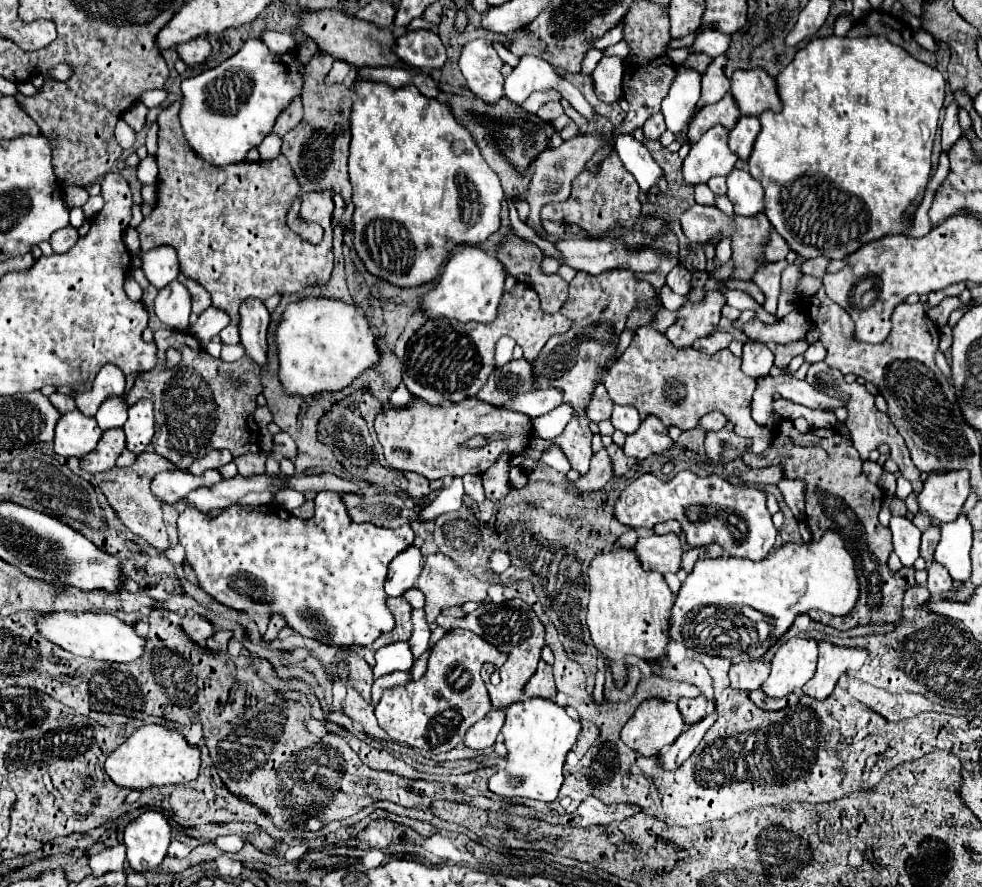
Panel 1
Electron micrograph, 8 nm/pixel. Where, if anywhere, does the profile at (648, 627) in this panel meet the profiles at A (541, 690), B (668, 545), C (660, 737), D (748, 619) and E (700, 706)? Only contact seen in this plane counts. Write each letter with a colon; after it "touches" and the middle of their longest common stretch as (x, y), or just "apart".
A: apart
B: touches (642, 565)
C: apart
D: touches (669, 616)
E: apart

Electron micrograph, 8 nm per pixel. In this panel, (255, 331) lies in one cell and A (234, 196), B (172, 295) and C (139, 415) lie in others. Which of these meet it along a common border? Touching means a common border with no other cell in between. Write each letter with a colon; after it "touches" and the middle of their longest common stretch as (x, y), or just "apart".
A: touches (244, 301)
B: apart
C: apart

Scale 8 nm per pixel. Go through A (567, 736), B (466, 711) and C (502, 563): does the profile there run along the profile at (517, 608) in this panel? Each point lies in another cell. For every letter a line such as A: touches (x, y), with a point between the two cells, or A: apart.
A: touches (514, 703)
B: touches (485, 639)
C: apart

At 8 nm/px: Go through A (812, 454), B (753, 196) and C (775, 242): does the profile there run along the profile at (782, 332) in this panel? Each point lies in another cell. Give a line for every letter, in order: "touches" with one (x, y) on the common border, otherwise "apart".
A: apart
B: apart
C: apart

